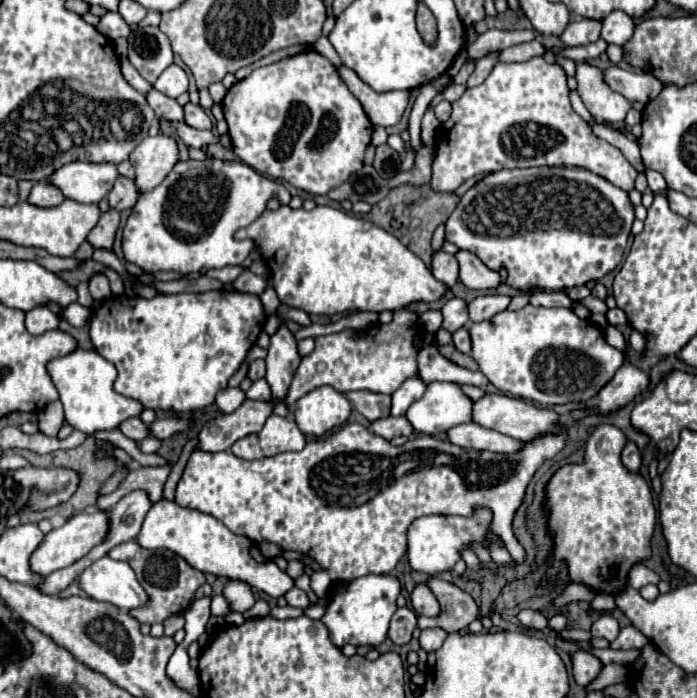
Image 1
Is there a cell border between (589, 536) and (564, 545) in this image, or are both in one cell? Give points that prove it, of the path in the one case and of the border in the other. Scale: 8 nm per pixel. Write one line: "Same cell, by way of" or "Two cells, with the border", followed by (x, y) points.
Same cell, by way of (568, 541)

